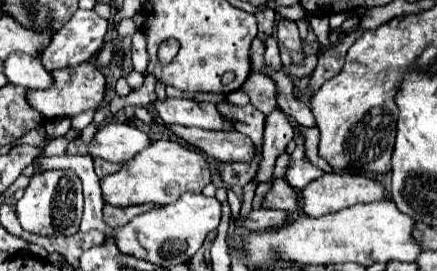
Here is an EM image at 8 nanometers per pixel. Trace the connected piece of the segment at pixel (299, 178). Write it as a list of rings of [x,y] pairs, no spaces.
[[[300,142],[296,146],[296,150],[292,152],[292,160],[290,160],[290,166],[288,166],[288,172],[286,172],[286,180],[292,188],[298,188],[298,192],[304,188],[304,184],[310,184],[312,178],[318,178],[318,176],[324,176],[326,172],[316,168],[310,160],[306,160],[306,154],[304,154],[304,144]]]

